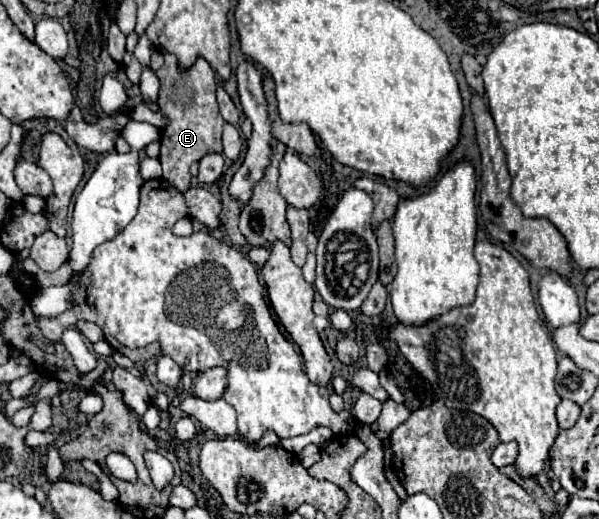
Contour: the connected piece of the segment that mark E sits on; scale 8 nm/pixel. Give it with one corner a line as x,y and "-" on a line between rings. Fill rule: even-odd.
165,52
163,56
165,56
165,64
155,72
161,82
157,106
159,106
159,114
163,114
169,122
161,130
159,162
163,166
163,178
171,182
177,190
185,192
191,182
189,166
193,162
199,162
205,154
223,152
221,134
225,121
220,115
216,99
218,76
203,58
199,58
189,72
179,72
177,58
-
211,72
213,72
213,90
211,90

